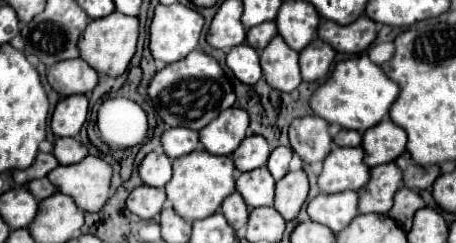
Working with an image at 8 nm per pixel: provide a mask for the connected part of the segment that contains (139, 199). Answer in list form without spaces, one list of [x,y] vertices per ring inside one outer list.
[[[149,185],[135,187],[127,197],[127,209],[141,219],[155,219],[165,203],[165,191]]]

